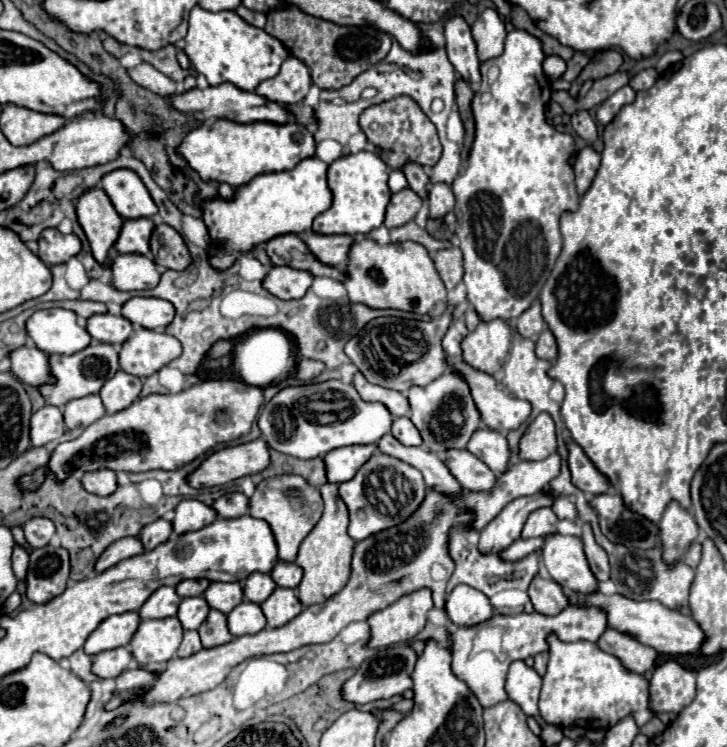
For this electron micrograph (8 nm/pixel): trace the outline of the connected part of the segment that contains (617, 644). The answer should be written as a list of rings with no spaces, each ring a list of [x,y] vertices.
[[[608,628],[604,632],[604,636],[600,636],[598,646],[604,652],[620,658],[622,664],[630,672],[636,672],[636,674],[644,674],[644,672],[652,670],[652,666],[656,662],[656,656],[658,656],[654,648],[644,646],[636,638],[632,638],[628,634],[622,634],[622,632],[616,632],[614,628]]]

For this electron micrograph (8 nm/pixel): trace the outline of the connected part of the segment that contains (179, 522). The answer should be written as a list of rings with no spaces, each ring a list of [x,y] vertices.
[[[182,500],[176,506],[176,516],[172,520],[172,526],[176,534],[186,534],[186,532],[194,532],[208,526],[216,518],[218,516],[212,506],[206,506],[200,500]]]

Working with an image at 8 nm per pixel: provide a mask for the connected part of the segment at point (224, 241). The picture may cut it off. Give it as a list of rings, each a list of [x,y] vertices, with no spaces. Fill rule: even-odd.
[[[312,156],[312,158],[302,160],[294,170],[274,172],[274,174],[260,174],[260,176],[252,178],[246,186],[236,190],[236,196],[230,202],[226,202],[222,198],[202,202],[204,224],[208,226],[208,232],[210,232],[212,240],[216,242],[216,246],[210,248],[212,266],[218,268],[218,270],[224,270],[224,268],[234,264],[238,254],[250,252],[260,242],[268,242],[270,238],[280,236],[280,234],[304,234],[304,232],[308,232],[312,228],[314,218],[318,214],[322,214],[324,210],[328,210],[330,204],[332,204],[332,192],[328,188],[326,172],[328,172],[328,164],[322,162],[320,158]]]

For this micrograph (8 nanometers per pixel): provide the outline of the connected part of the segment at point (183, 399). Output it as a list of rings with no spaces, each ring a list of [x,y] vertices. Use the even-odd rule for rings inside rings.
[[[206,380],[178,394],[150,394],[136,400],[128,410],[102,416],[78,438],[60,442],[52,450],[44,468],[36,468],[36,472],[18,478],[20,492],[36,492],[48,474],[54,474],[58,482],[64,482],[78,470],[178,470],[194,462],[198,456],[214,450],[218,444],[232,442],[242,434],[248,434],[262,402],[264,396],[260,388],[252,388],[238,380]],[[218,414],[226,414],[228,420],[216,420]]]

